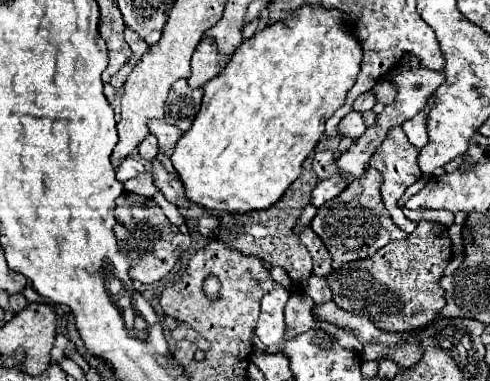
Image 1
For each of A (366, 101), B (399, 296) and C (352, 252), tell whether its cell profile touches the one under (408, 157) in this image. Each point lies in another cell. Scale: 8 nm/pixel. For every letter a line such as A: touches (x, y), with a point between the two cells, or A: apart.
A: apart
B: touches (413, 229)
C: touches (383, 201)

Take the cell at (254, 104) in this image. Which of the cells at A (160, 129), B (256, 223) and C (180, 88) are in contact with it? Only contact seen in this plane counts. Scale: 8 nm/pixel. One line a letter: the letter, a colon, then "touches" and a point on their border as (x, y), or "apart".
A: touches (171, 155)
B: touches (276, 202)
C: touches (197, 112)

